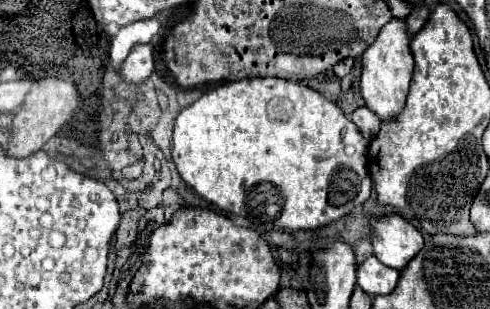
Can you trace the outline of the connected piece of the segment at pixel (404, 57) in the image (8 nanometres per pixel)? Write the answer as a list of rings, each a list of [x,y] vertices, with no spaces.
[[[401,19],[389,21],[379,31],[379,37],[361,55],[361,67],[361,95],[365,99],[365,107],[369,107],[381,121],[395,121],[397,115],[403,111],[413,73],[409,35],[405,33],[405,23]]]

